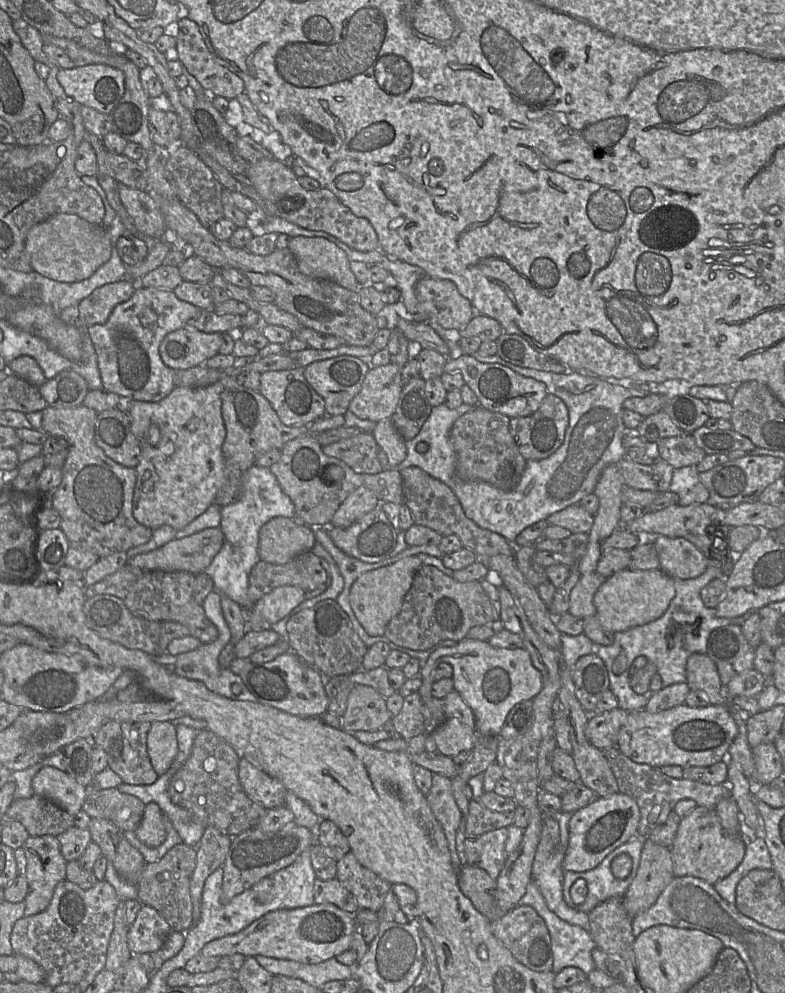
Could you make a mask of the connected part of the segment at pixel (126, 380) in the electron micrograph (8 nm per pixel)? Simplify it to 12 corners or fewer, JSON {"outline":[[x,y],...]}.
{"outline":[[139,287],[87,328],[103,389],[158,402],[175,388],[164,337],[202,310]]}

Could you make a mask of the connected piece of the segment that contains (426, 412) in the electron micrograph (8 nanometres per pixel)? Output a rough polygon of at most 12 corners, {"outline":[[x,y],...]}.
{"outline":[[425,381],[402,388],[391,417],[405,441],[430,416]]}

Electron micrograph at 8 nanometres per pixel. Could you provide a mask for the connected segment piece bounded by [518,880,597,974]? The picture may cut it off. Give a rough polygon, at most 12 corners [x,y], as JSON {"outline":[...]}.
{"outline":[[533,880],[518,905],[532,907],[551,938],[552,971],[596,968],[590,932],[552,912]]}

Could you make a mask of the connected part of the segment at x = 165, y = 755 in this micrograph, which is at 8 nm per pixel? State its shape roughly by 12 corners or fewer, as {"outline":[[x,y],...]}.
{"outline":[[151,723],[147,749],[163,775],[178,755],[176,725]]}

